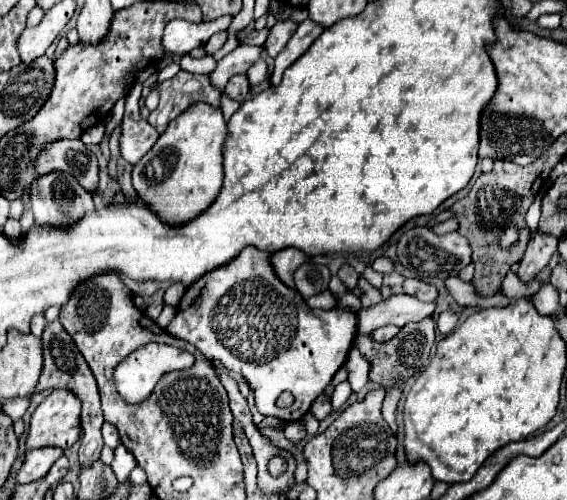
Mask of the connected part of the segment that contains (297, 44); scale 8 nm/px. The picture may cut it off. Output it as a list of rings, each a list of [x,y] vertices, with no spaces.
[[[303,21],[297,31],[293,33],[293,37],[289,39],[289,45],[275,57],[275,69],[271,73],[271,85],[277,87],[281,81],[283,71],[293,65],[309,47],[311,43],[323,33],[323,29],[319,29],[319,25],[311,25],[311,21]]]

